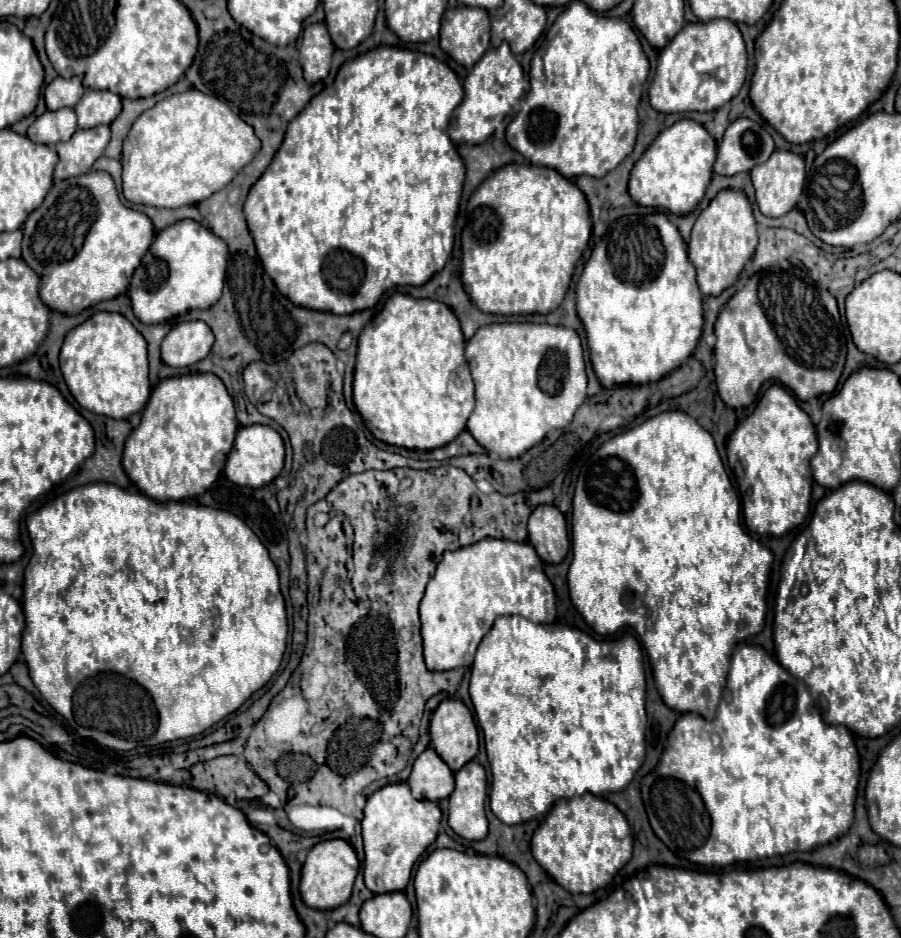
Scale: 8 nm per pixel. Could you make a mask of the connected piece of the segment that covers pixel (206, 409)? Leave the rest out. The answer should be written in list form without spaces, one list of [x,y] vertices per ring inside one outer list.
[[[182,374],[162,380],[148,400],[142,422],[126,440],[122,466],[128,478],[158,502],[204,494],[224,470],[238,432],[234,400],[216,374]]]

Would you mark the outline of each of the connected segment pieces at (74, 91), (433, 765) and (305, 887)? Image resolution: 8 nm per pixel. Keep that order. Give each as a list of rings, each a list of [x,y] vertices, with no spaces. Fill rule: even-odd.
[[[58,76],[44,90],[48,110],[60,110],[64,106],[74,108],[80,102],[82,94],[84,94],[84,84],[80,76],[74,76],[74,78]]]
[[[426,748],[412,766],[412,774],[408,778],[414,798],[418,800],[442,800],[450,796],[454,786],[454,774],[448,764],[436,754],[436,750]]]
[[[334,838],[334,840],[324,840],[318,842],[306,856],[306,862],[302,866],[302,880],[300,880],[300,894],[302,900],[316,910],[332,910],[338,908],[340,904],[344,904],[350,894],[352,894],[352,886],[354,886],[354,878],[358,874],[358,858],[354,848],[342,840],[342,838]]]

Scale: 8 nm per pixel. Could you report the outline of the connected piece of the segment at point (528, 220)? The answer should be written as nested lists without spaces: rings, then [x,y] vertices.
[[[506,164],[476,188],[468,212],[470,228],[461,236],[461,274],[472,302],[484,312],[504,316],[556,310],[592,233],[582,190],[552,168]]]

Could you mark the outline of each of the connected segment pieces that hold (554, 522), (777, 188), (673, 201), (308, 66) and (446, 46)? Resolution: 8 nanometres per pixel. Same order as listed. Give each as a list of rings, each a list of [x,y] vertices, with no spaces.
[[[554,504],[534,508],[528,520],[528,540],[546,564],[558,564],[570,550],[566,518]]]
[[[776,150],[764,164],[752,168],[752,184],[756,190],[756,202],[758,208],[764,216],[782,216],[790,212],[804,188],[804,178],[806,178],[806,166],[804,166],[804,156],[794,154],[794,152],[782,152]]]
[[[680,120],[666,128],[642,154],[630,172],[628,192],[634,202],[650,208],[664,208],[672,214],[688,214],[702,200],[712,178],[716,142],[696,120]]]
[[[324,22],[310,24],[304,28],[300,44],[300,66],[308,84],[314,84],[328,76],[330,60],[334,54],[334,44]]]
[[[456,6],[444,12],[440,48],[458,64],[474,66],[490,46],[490,18],[484,8]]]

